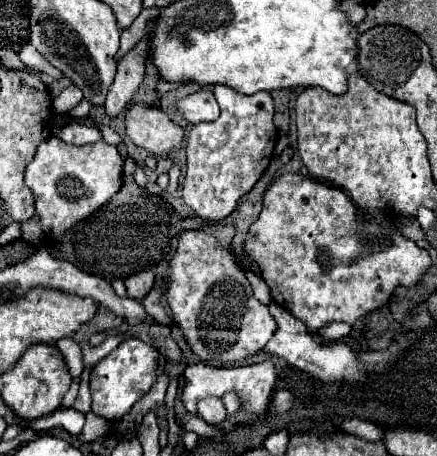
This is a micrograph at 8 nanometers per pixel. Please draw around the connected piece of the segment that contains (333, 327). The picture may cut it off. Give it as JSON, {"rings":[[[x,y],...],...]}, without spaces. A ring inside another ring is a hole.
{"rings":[[[329,322],[329,324],[323,326],[323,330],[319,330],[317,334],[319,334],[323,340],[333,342],[333,340],[339,340],[339,338],[347,336],[349,330],[351,330],[351,326],[345,324],[345,322]]]}

